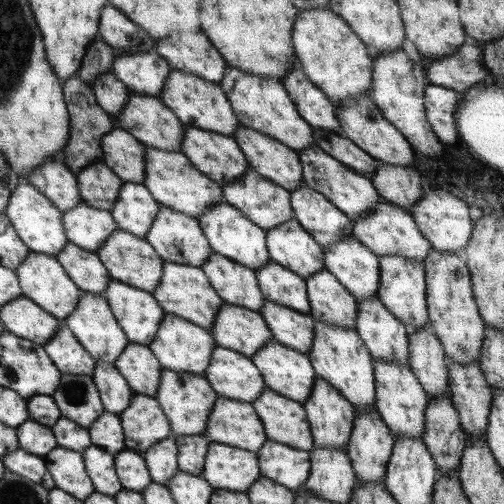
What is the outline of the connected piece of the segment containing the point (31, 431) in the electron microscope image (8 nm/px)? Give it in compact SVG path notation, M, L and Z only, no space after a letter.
M31 418L16 428L16 436L19 440L19 448L33 453L33 456L43 457L57 447L51 429L37 424L37 421Z

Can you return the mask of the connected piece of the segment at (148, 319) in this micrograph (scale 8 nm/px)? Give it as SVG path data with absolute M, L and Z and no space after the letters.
M110 280L103 297L128 342L149 346L164 315L153 295Z

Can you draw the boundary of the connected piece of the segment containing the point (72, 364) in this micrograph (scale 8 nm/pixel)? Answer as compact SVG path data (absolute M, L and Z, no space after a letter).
M59 321L59 329L42 347L60 374L92 376L96 360L77 342L65 322Z

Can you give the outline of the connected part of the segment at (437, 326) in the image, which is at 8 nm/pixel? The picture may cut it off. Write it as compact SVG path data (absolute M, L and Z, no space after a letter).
M430 248L422 266L428 312L427 325L441 343L446 358L459 364L467 364L474 360L478 362L486 328L472 295L472 284L466 263L456 257L455 251L437 252Z

